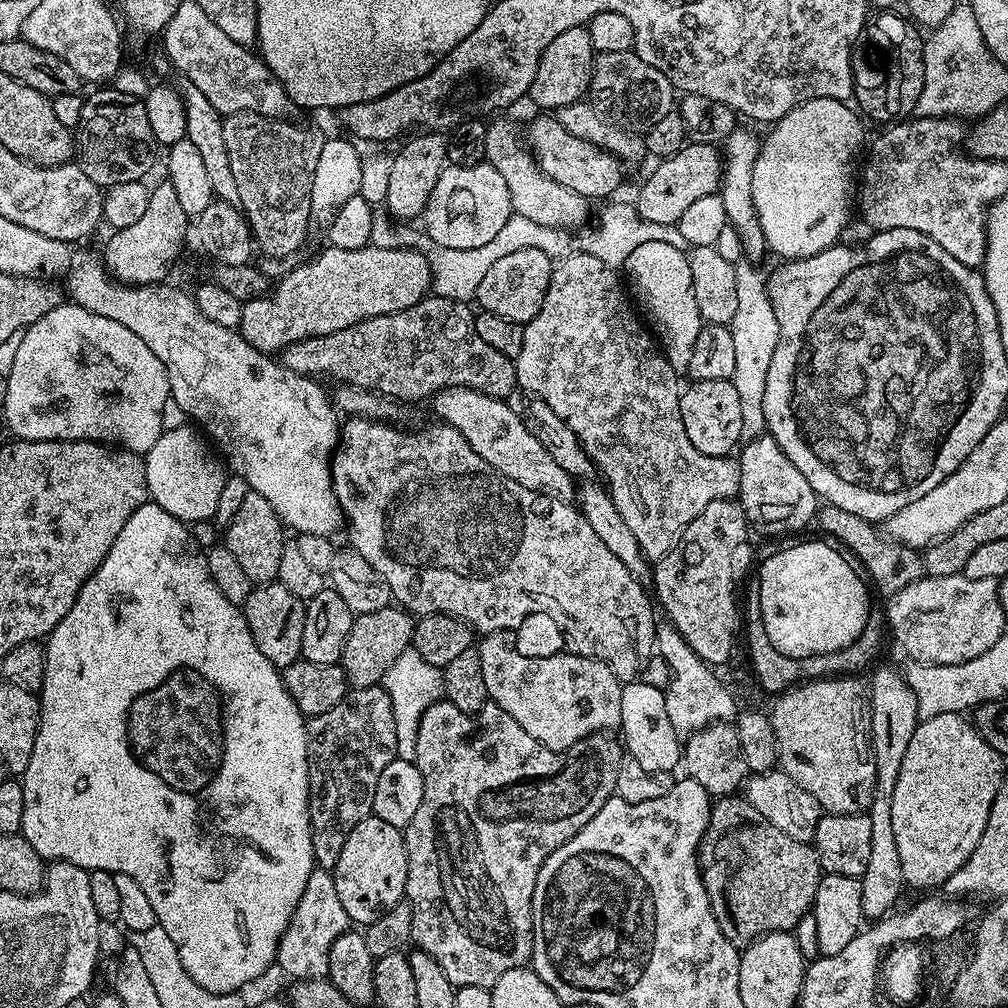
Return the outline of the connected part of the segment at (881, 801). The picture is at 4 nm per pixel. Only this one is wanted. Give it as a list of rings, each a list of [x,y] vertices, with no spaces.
[[[877,667],[871,673],[870,715],[872,717],[872,757],[876,767],[876,785],[874,798],[867,813],[871,822],[870,857],[866,870],[859,877],[862,886],[861,907],[865,919],[883,919],[889,915],[896,900],[904,890],[904,875],[899,861],[898,846],[895,845],[894,826],[891,825],[891,803],[894,786],[898,783],[898,770],[902,766],[902,758],[910,746],[910,738],[914,738],[914,730],[920,723],[918,702],[913,691],[905,682],[903,675],[892,668]]]

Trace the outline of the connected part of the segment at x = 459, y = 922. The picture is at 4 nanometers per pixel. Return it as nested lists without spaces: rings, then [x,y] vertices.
[[[441,698],[435,704],[431,704],[422,714],[422,722],[418,722],[418,734],[416,735],[416,759],[414,763],[422,774],[422,803],[418,805],[418,811],[414,818],[402,830],[404,833],[404,845],[406,846],[406,858],[408,859],[408,873],[406,874],[406,886],[404,895],[408,905],[412,908],[412,940],[419,951],[430,954],[446,978],[455,984],[457,988],[462,986],[482,986],[491,988],[506,974],[506,970],[525,967],[532,958],[532,899],[534,898],[534,882],[538,882],[538,870],[546,862],[550,854],[558,846],[570,842],[598,810],[615,793],[618,782],[618,766],[622,755],[622,744],[612,734],[593,732],[591,736],[583,736],[574,746],[570,746],[561,752],[555,752],[530,738],[506,710],[502,710],[494,703],[487,703],[479,712],[463,712],[458,710],[446,698]]]

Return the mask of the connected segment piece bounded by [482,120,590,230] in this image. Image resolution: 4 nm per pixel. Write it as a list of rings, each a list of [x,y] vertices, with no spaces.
[[[496,120],[488,124],[482,156],[487,164],[498,170],[505,178],[515,215],[530,218],[530,222],[538,222],[538,226],[565,230],[576,230],[576,227],[587,218],[590,202],[582,194],[574,194],[574,190],[566,190],[566,186],[558,186],[554,178],[550,178],[537,166],[521,133],[520,136],[516,133],[516,128],[510,121]]]

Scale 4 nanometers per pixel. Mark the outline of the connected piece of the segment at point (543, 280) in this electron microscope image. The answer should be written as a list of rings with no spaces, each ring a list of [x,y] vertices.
[[[540,248],[517,250],[514,254],[506,254],[506,258],[498,258],[498,262],[486,270],[476,291],[475,303],[480,303],[479,307],[485,312],[498,314],[498,318],[506,318],[515,324],[529,324],[542,306],[542,298],[546,298],[553,263],[553,257],[542,254]]]

